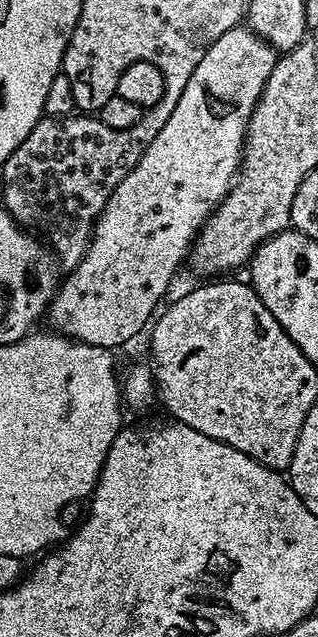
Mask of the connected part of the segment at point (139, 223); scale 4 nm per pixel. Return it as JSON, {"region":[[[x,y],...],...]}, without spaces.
{"region":[[[238,27],[227,31],[223,35],[219,35],[219,39],[215,39],[215,43],[211,43],[211,47],[207,47],[207,55],[203,55],[203,59],[199,59],[199,67],[195,67],[195,71],[191,71],[191,79],[187,79],[187,87],[183,87],[183,95],[179,95],[179,103],[175,103],[175,112],[167,118],[163,131],[159,131],[159,135],[155,135],[151,147],[147,147],[147,151],[143,151],[143,159],[139,159],[139,163],[135,163],[135,167],[123,179],[123,183],[119,183],[119,187],[115,187],[115,191],[109,196],[103,207],[103,211],[97,216],[97,223],[93,226],[93,237],[89,241],[88,251],[83,255],[81,262],[60,282],[52,303],[47,307],[47,321],[49,319],[50,323],[53,324],[50,326],[56,332],[71,337],[75,341],[82,341],[88,345],[113,351],[116,350],[116,345],[125,345],[132,337],[139,336],[141,328],[145,324],[145,328],[150,324],[151,318],[158,312],[162,302],[166,300],[165,292],[168,291],[169,284],[172,283],[173,276],[177,273],[177,268],[184,261],[186,264],[198,233],[205,226],[212,213],[217,210],[218,203],[229,194],[237,180],[243,160],[245,132],[257,106],[259,95],[275,67],[278,56],[277,50],[272,49],[262,37],[257,36],[248,27]]]}

